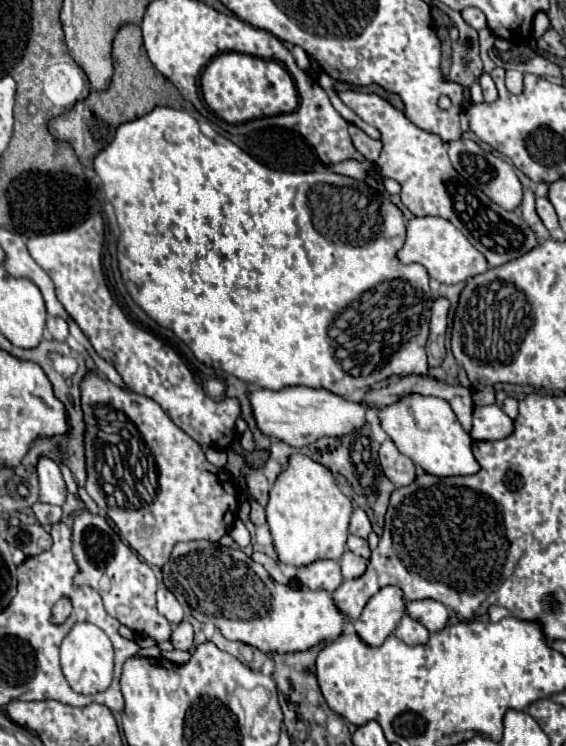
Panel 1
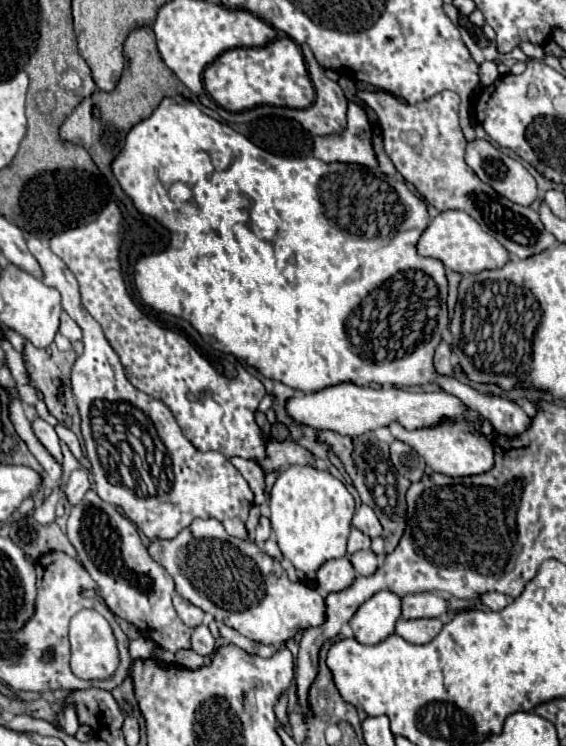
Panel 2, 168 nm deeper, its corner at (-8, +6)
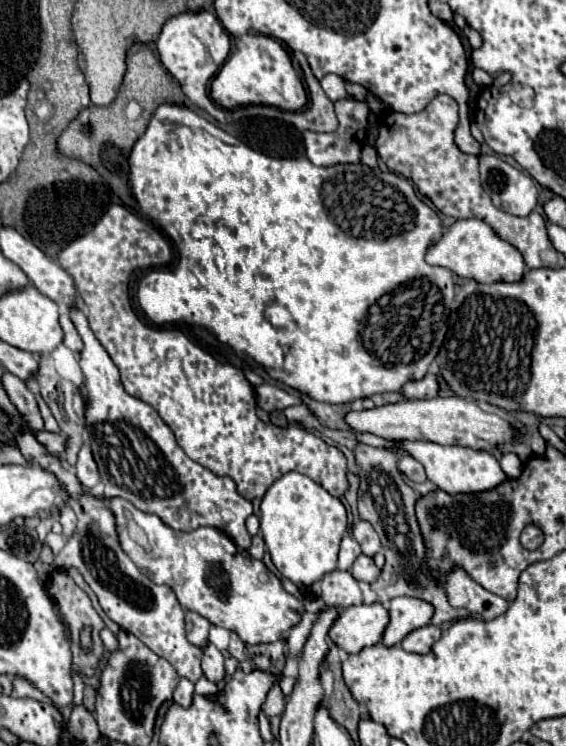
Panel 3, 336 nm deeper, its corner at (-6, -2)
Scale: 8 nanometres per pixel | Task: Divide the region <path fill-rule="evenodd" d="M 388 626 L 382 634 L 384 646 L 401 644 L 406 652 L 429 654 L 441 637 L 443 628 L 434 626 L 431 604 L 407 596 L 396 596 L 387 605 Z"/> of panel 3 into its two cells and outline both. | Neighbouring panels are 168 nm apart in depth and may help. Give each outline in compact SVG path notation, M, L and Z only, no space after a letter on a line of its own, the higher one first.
M396 596L387 605L388 626L382 634L384 646L397 646L417 628L431 624L434 613L431 604L407 596Z
M432 623L417 628L405 636L401 643L402 648L410 653L429 654L435 642L441 637L442 630L442 627L434 626Z

